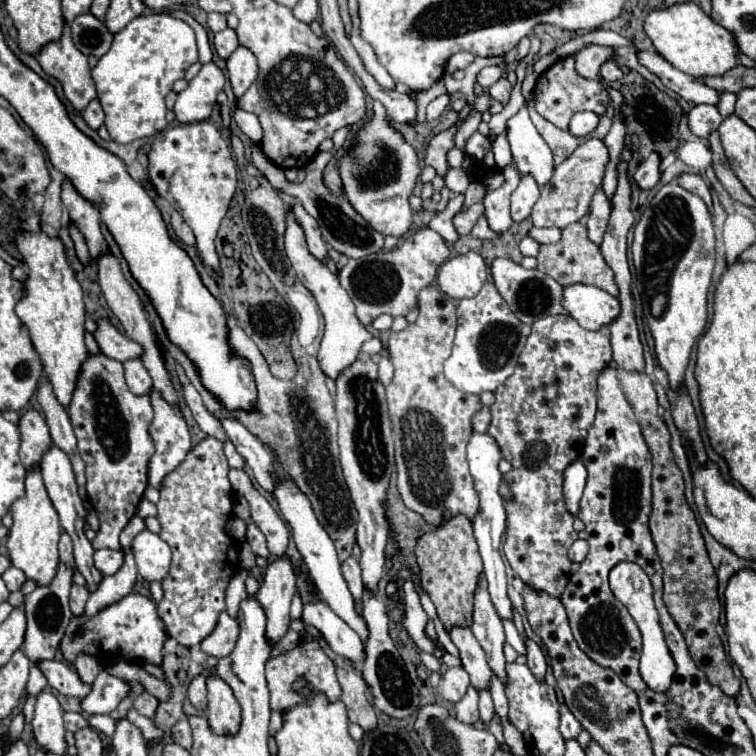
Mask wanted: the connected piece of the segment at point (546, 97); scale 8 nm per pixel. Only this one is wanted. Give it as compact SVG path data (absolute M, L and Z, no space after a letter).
M563 57L557 63L553 63L537 79L535 91L533 91L533 101L535 101L535 109L541 117L545 117L555 127L565 131L569 127L569 121L571 121L573 113L577 113L577 111L593 111L593 113L601 115L609 105L609 95L607 95L607 89L597 79L589 81L589 79L583 79L575 73L573 57Z

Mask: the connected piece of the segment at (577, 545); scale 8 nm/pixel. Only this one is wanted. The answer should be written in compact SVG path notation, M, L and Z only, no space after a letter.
M577 539L571 547L569 547L569 559L575 563L581 563L589 553L589 543L583 539Z

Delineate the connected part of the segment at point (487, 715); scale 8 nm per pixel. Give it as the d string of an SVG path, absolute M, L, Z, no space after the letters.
M479 693L479 713L481 713L481 721L483 725L489 725L493 719L493 701L491 701L491 693Z

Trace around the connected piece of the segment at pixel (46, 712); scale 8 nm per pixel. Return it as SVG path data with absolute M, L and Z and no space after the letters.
M41 691L37 695L35 703L35 715L31 721L37 745L41 749L49 749L57 755L63 755L67 745L65 745L65 727L63 727L63 717L61 717L61 705L57 697L49 691Z

